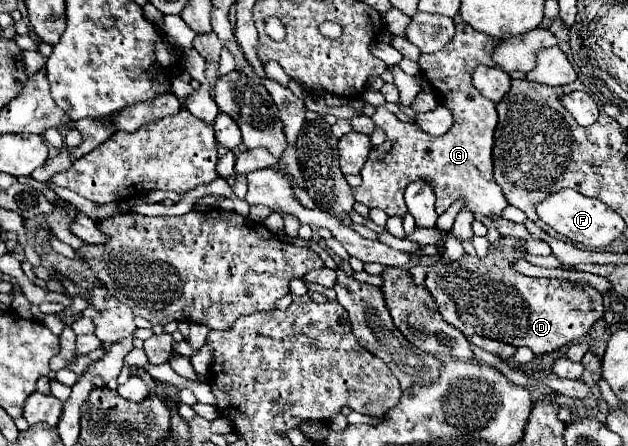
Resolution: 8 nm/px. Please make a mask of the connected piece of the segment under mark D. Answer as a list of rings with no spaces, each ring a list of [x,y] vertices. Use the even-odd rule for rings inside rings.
[[[502,236],[500,238],[500,252],[488,252],[486,258],[478,256],[464,256],[456,264],[434,264],[428,268],[428,276],[424,286],[428,292],[436,298],[438,310],[442,318],[458,328],[464,336],[484,336],[492,340],[502,340],[506,344],[512,344],[514,348],[526,346],[534,352],[534,356],[550,354],[568,342],[580,340],[592,324],[602,318],[604,304],[602,304],[602,292],[594,288],[572,288],[566,280],[542,280],[542,278],[528,278],[512,270],[512,262],[518,260],[514,250],[524,250],[518,238]]]

